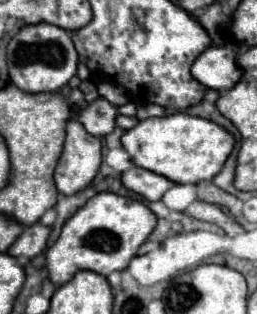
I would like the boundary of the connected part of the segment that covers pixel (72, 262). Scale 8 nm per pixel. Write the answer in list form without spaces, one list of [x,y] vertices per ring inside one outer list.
[[[111,192],[95,194],[63,224],[57,242],[47,250],[45,268],[49,272],[49,280],[59,288],[79,270],[91,270],[101,276],[109,276],[115,270],[125,270],[155,226],[155,214],[139,200]]]

